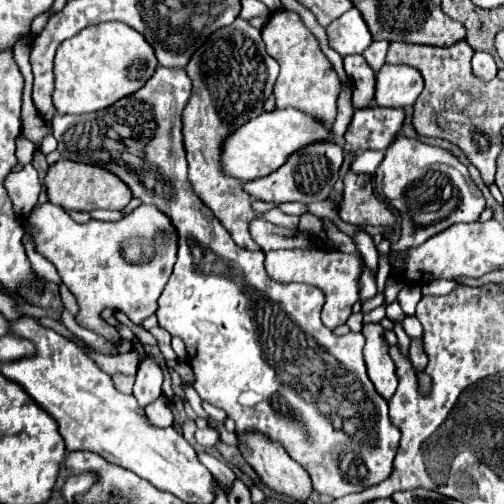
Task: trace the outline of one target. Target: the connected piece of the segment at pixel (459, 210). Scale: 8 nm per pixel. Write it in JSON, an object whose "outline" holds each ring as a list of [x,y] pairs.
{"outline":[[[397,135],[387,147],[377,173],[383,177],[385,199],[399,213],[401,237],[393,243],[395,251],[417,247],[455,223],[477,221],[485,209],[485,197],[469,177],[467,167],[447,149],[427,145],[419,139]]]}

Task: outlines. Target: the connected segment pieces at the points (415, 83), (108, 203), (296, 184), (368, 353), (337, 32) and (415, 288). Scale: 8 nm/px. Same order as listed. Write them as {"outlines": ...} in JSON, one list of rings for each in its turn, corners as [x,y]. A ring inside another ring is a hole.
{"outlines":[[[[385,63],[375,75],[375,103],[381,107],[413,105],[423,91],[423,77],[415,67]]],[[[57,161],[49,167],[45,175],[45,189],[51,203],[63,207],[65,211],[93,211],[93,209],[123,209],[131,201],[131,189],[111,175],[107,169],[95,165],[83,165],[75,161]]],[[[315,141],[295,153],[289,155],[289,159],[271,175],[243,183],[243,189],[259,199],[259,201],[271,201],[271,203],[285,203],[285,201],[299,201],[299,203],[311,203],[311,201],[325,201],[333,189],[333,185],[339,179],[339,167],[343,163],[343,149],[333,141]]],[[[367,325],[367,327],[363,327],[363,335],[367,339],[363,349],[367,375],[369,375],[371,383],[375,385],[375,391],[383,399],[389,401],[397,389],[397,375],[395,375],[395,365],[387,353],[387,341],[383,337],[383,327]]],[[[355,7],[349,9],[345,15],[341,15],[339,19],[335,19],[333,23],[329,23],[325,31],[329,37],[329,45],[341,57],[363,53],[373,41],[361,13]]],[[[405,285],[405,287],[399,291],[399,295],[397,295],[397,301],[399,301],[401,309],[403,309],[407,315],[415,313],[415,307],[417,307],[419,299],[421,299],[421,287],[419,287],[419,285]]]]}

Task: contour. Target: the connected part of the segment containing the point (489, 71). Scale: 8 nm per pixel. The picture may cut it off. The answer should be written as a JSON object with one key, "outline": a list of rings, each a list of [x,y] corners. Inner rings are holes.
{"outline":[[[477,51],[477,53],[473,55],[471,67],[473,67],[473,75],[475,75],[477,79],[481,79],[481,81],[491,81],[491,79],[495,79],[495,75],[497,75],[495,59],[493,59],[489,53]]]}

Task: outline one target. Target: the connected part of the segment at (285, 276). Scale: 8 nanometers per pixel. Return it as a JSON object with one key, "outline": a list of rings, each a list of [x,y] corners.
{"outline":[[[305,247],[305,249],[287,249],[287,251],[271,251],[265,255],[265,271],[271,275],[273,281],[279,283],[307,283],[315,285],[325,295],[325,305],[321,311],[321,321],[325,327],[333,329],[343,325],[349,315],[353,303],[359,299],[359,279],[363,273],[363,263],[357,253],[341,253],[341,251],[327,251],[321,247]]]}

